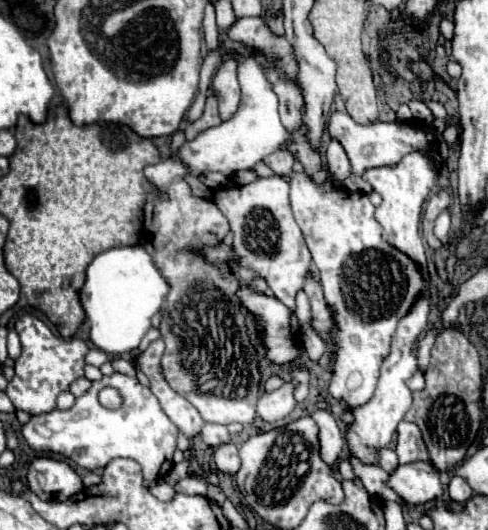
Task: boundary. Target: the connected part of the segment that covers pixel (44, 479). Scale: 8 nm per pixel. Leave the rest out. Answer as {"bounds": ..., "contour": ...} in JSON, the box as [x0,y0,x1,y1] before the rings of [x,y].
{"bounds":[27,457,83,501],"contour":[[[35,457],[29,463],[27,483],[33,493],[49,501],[65,501],[83,489],[83,479],[65,461],[53,457]]]}

